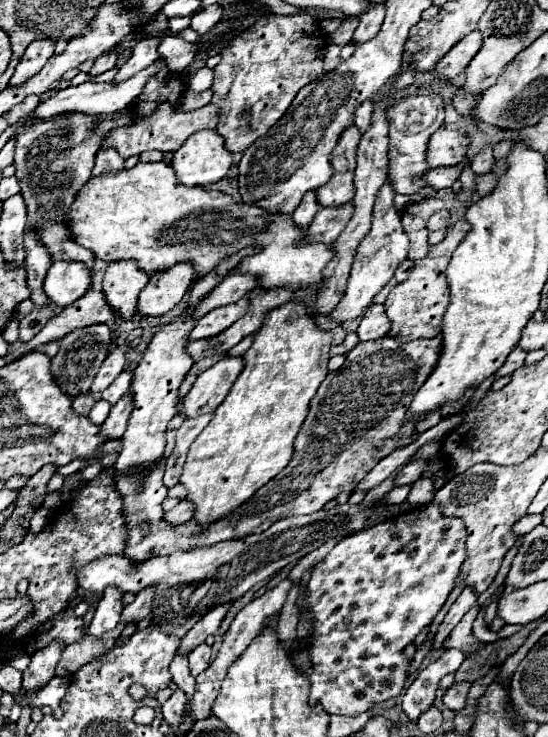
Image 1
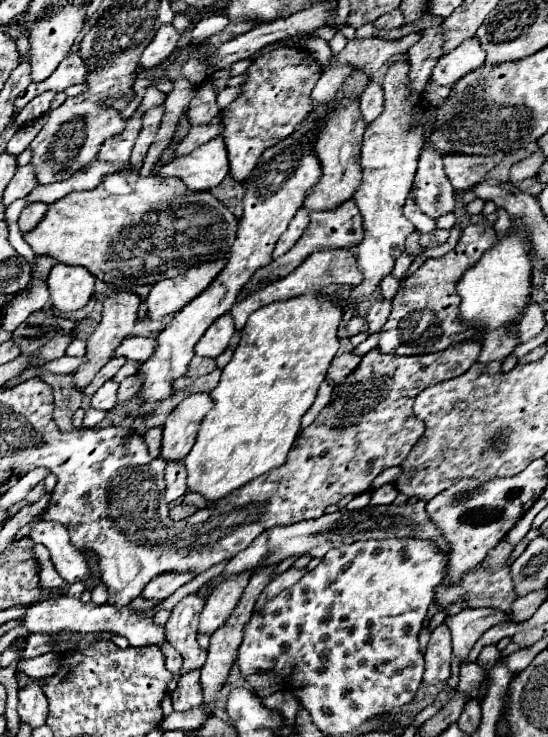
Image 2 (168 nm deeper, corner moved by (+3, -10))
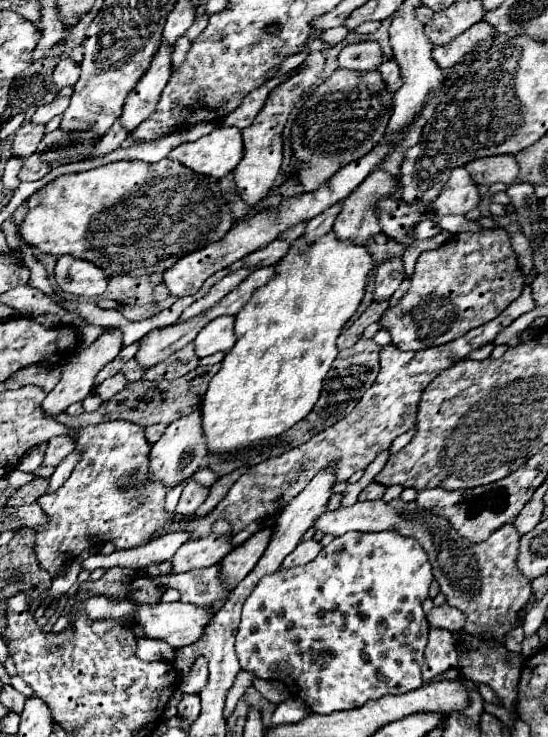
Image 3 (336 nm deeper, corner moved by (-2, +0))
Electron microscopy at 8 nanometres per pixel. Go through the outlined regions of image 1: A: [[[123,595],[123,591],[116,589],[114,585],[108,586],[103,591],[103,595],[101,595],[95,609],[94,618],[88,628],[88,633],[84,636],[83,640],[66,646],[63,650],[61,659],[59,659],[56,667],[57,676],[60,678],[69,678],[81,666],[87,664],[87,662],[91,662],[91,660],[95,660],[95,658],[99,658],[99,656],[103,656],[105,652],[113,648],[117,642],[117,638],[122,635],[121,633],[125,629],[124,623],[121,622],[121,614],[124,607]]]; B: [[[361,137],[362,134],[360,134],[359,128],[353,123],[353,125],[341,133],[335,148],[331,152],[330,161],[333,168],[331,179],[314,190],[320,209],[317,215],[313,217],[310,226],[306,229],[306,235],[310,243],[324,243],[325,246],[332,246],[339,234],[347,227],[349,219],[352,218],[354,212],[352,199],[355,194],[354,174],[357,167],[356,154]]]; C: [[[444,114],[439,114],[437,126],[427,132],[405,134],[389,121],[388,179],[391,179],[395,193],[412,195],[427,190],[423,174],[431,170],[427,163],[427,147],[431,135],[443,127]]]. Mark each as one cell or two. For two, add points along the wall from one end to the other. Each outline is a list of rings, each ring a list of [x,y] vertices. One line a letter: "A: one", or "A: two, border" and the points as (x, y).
A: two, border (121, 622), (100, 636), (92, 636), (87, 633)
B: two, border (351, 202), (335, 205), (320, 207)
C: one

